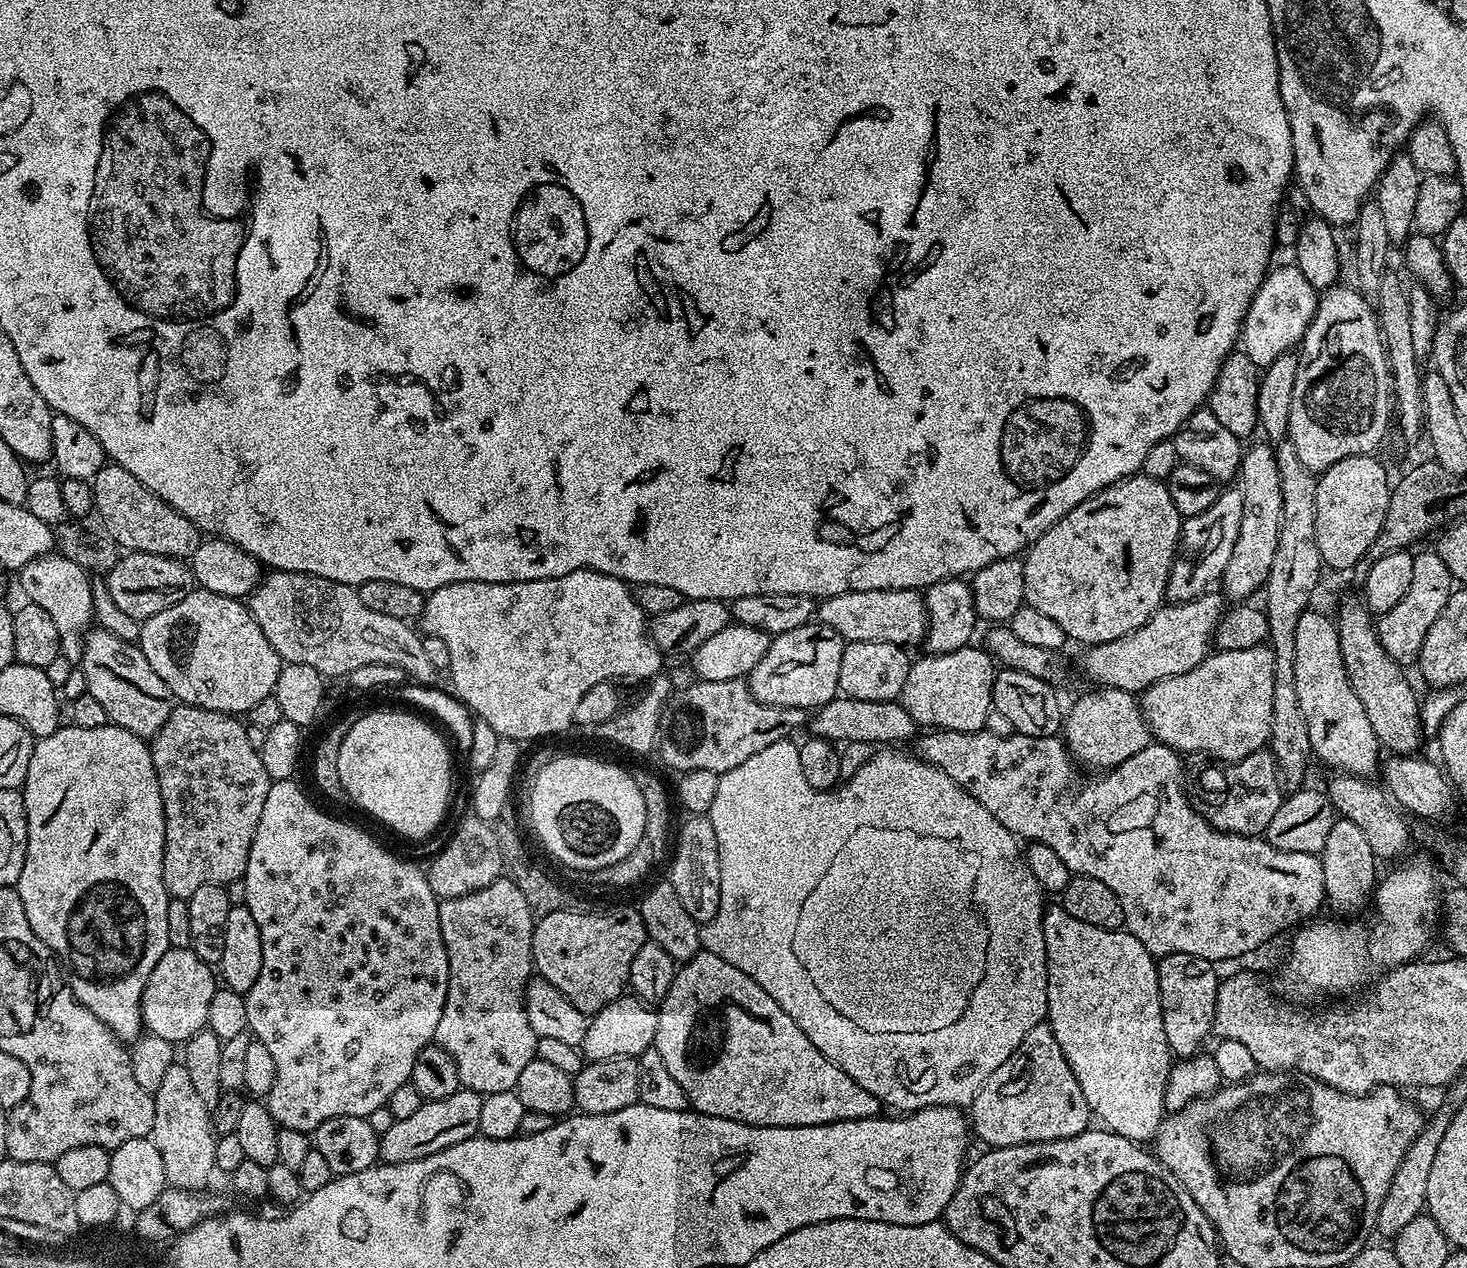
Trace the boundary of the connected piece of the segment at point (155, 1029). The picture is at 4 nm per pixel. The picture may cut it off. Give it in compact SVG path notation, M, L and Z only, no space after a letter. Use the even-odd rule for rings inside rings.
M168 947L166 954L158 958L158 966L154 966L140 999L143 1027L151 1035L166 1038L174 1046L191 1039L206 1028L210 998L214 998L217 987L218 976L213 965L202 962L202 958L198 958L191 947Z

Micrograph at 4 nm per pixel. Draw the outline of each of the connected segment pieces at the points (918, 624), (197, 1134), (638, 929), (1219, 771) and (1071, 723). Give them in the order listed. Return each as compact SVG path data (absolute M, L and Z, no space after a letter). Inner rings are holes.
M914 588L898 590L858 590L819 601L815 619L830 626L844 641L890 642L901 646L919 645L928 630L928 611L923 595Z
M183 1063L172 1064L170 1070L166 1070L166 1075L154 1095L156 1105L150 1138L158 1146L158 1154L162 1154L162 1166L166 1170L168 1184L187 1192L207 1189L208 1179L216 1172L214 1150L218 1137L212 1131L210 1110L194 1090Z
M635 907L624 908L621 912L576 911L565 910L546 914L535 921L532 930L532 959L535 971L542 979L559 990L579 1012L594 1014L625 995L630 962L634 962L634 954L642 950L642 946L648 940L648 932Z
M1271 751L1246 754L1246 758L1227 766L1212 767L1216 768L1208 768L1204 772L1204 801L1198 804L1200 815L1219 832L1263 837L1270 826L1270 818L1274 818L1286 795Z
M1103 686L1095 689L1097 692L1088 692L1080 696L1072 704L1072 709L1067 709L1062 720L1062 739L1068 746L1068 755L1072 757L1077 765L1085 764L1088 768L1100 768L1096 770L1107 770L1117 768L1126 758L1134 758L1138 750L1153 743L1154 737L1148 721L1144 718L1144 709L1140 707L1139 699L1133 693L1121 688L1106 688Z

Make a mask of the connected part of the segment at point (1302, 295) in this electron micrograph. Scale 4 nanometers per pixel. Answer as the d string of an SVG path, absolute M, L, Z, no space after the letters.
M1289 266L1289 268L1273 267L1268 275L1265 276L1264 281L1260 283L1260 288L1250 302L1248 313L1244 319L1244 326L1240 330L1239 347L1250 358L1250 362L1256 364L1257 369L1263 370L1268 368L1270 362L1274 362L1274 358L1293 351L1297 347L1295 344L1307 332L1310 332L1317 303L1318 290L1314 286L1310 286L1310 282L1306 282L1306 274L1302 274L1300 268L1295 266Z

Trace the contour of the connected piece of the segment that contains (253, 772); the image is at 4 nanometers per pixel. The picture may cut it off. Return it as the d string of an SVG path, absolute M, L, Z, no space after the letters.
M177 703L172 709L170 718L166 718L162 730L158 730L158 734L151 737L150 747L154 770L158 774L162 806L164 807L164 861L162 862L162 878L164 879L164 885L169 897L189 900L194 894L194 890L198 890L198 886L218 886L219 884L226 886L230 882L241 879L246 870L246 862L250 858L250 846L254 842L254 830L258 830L258 822L262 818L262 806L266 806L266 794L273 783L273 781L268 779L266 766L262 766L260 750L250 746L250 738L246 738L245 721L226 712L202 710L198 706Z

